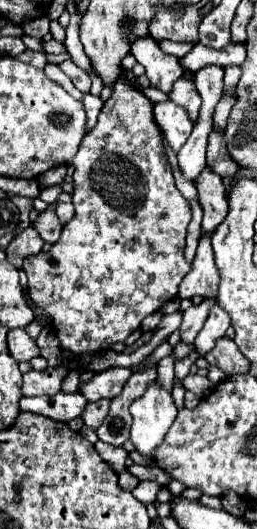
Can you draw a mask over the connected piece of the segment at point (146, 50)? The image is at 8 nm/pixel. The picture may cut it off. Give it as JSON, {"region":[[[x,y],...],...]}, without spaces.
{"region":[[[151,37],[137,39],[137,43],[133,43],[131,53],[145,67],[151,87],[161,89],[163,93],[169,95],[169,91],[173,89],[173,83],[183,75],[183,67],[179,65],[179,59],[163,53],[157,41]]]}

